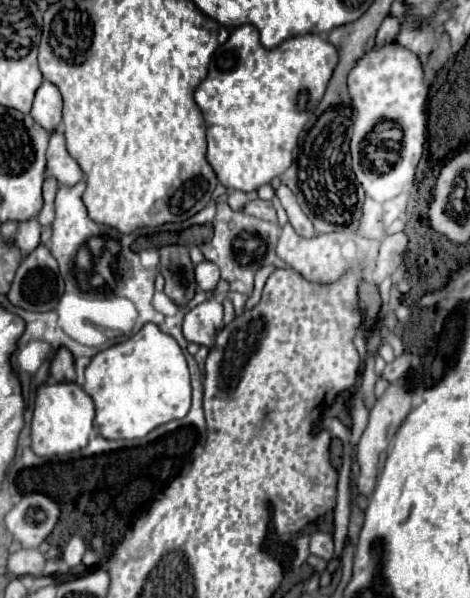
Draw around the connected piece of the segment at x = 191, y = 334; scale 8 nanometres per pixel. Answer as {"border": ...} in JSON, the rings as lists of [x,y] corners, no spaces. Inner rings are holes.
{"border":[[[210,297],[208,301],[196,305],[190,309],[184,317],[184,337],[192,343],[212,347],[216,333],[222,329],[222,317],[224,317],[224,307],[222,301],[216,297]]]}

